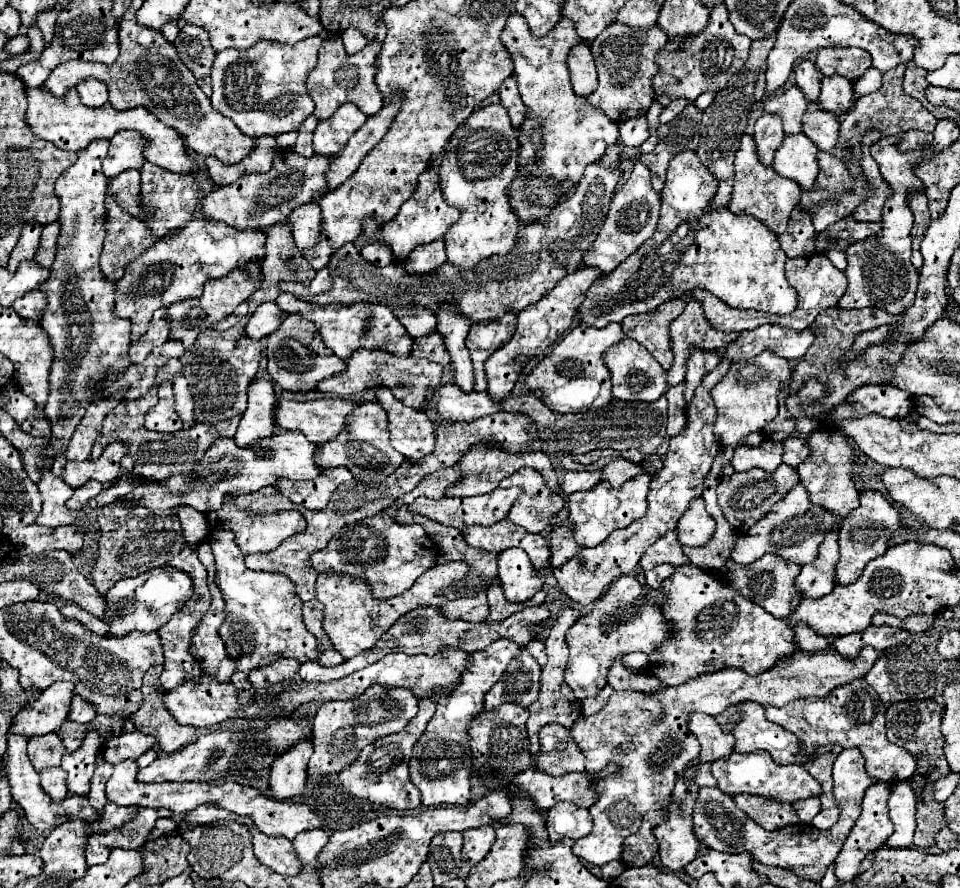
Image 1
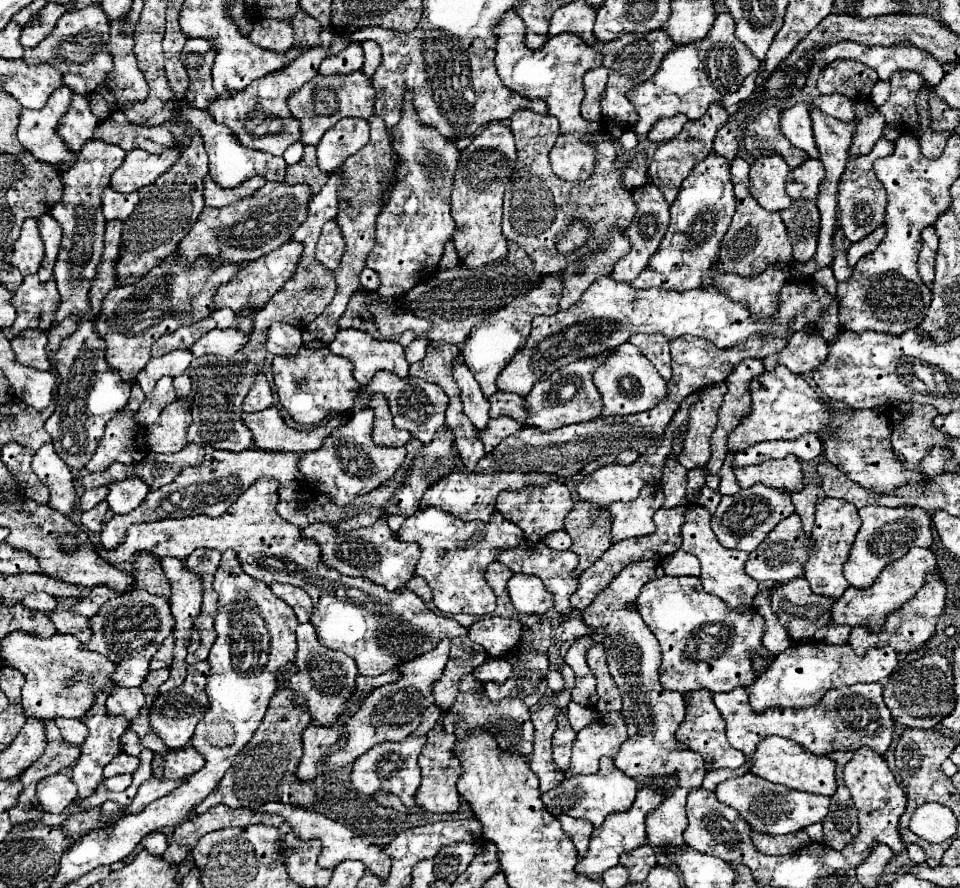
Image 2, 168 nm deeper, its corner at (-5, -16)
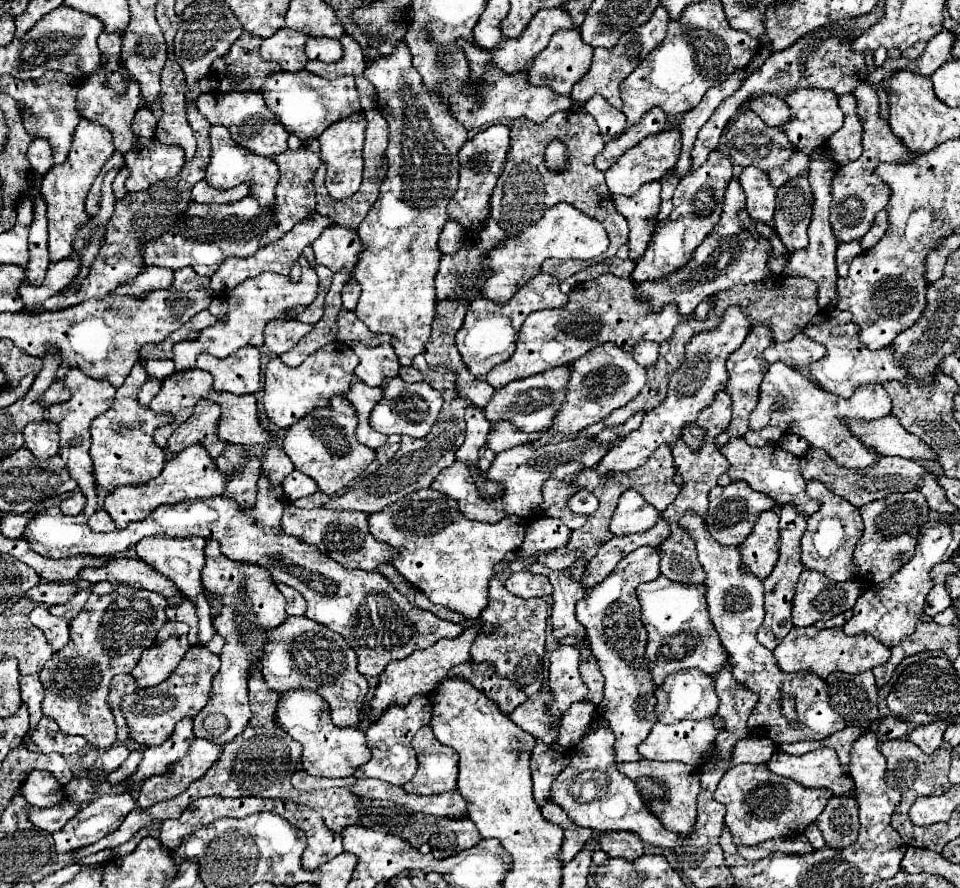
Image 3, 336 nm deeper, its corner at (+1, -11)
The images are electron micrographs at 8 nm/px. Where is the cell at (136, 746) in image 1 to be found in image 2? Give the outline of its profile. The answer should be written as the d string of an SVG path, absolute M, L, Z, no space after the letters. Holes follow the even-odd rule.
M120 752L106 768L104 768L104 778L112 778L112 776L118 776L118 774L132 774L138 766L138 758L136 756L130 756L126 752Z

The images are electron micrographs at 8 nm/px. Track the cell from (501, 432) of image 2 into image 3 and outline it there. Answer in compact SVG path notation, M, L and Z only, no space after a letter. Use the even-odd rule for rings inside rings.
M502 421L502 423L494 423L492 431L488 433L488 441L486 441L486 447L492 449L494 453L502 453L506 449L512 449L516 445L522 445L522 443L530 443L534 439L538 439L540 433L522 433L518 431L510 421Z

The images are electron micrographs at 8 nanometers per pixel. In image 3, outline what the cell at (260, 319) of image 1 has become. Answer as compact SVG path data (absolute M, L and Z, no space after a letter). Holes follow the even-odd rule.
M276 319L264 327L264 345L274 355L282 355L290 351L310 329L312 325L296 319Z

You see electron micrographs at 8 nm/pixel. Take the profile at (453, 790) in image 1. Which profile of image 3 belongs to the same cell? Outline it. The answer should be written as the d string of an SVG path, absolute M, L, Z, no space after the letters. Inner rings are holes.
M430 725L422 727L414 735L412 747L418 757L418 771L414 779L404 785L404 791L416 793L416 795L434 795L434 793L454 791L456 773L458 773L456 751L440 745Z

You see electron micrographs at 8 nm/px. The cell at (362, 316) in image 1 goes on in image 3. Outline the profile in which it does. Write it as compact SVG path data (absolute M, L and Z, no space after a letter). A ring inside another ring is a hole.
M352 343L352 351L358 355L360 363L354 375L370 387L384 387L386 377L396 377L400 371L398 357L390 343L368 347L364 343Z

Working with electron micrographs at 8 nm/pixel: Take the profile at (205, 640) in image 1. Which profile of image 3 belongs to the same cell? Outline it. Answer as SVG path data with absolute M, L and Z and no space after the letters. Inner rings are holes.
M150 537L150 539L142 539L136 543L136 553L144 563L150 563L150 567L154 567L158 573L166 575L184 595L186 599L190 599L190 603L194 603L196 607L196 615L200 619L198 625L198 645L204 647L212 637L214 637L214 627L212 627L212 615L210 615L210 603L206 603L206 595L204 595L204 585L200 579L200 571L204 567L204 547L206 541L202 537L184 537L184 539L170 539L170 537Z

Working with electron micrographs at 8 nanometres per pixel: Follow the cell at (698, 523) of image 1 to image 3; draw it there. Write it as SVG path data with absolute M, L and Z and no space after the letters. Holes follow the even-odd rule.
M686 511L686 515L682 515L680 523L678 523L688 535L692 535L694 543L696 543L696 553L698 553L698 561L702 565L702 569L706 571L706 599L708 599L708 611L710 611L710 619L722 639L722 645L730 651L730 663L732 663L732 675L736 679L736 683L750 687L750 691L754 691L758 695L758 703L754 707L754 713L750 713L748 719L748 727L750 727L750 735L766 735L772 743L776 745L784 745L784 743L796 743L796 741L820 741L830 737L832 733L844 729L844 727L858 727L864 731L870 731L872 723L878 721L878 689L874 683L874 673L866 671L866 673L858 673L858 675L846 675L846 673L830 673L826 679L818 679L816 675L796 675L796 673L784 673L778 669L776 659L772 655L772 651L768 651L766 647L762 647L756 641L756 631L762 625L764 619L764 585L756 575L750 575L748 571L742 569L742 559L740 559L740 551L738 547L724 547L720 543L716 543L702 517L698 517L698 513L694 511ZM790 695L796 703L796 715L798 715L798 723L790 723L784 715L782 715L782 699Z

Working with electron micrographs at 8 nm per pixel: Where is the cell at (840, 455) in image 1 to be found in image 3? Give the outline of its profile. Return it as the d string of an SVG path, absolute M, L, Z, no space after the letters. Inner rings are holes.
M808 481L806 491L810 499L820 503L820 509L808 517L808 527L802 537L802 565L810 571L818 571L826 575L832 581L854 579L856 567L852 565L852 551L864 531L858 509L854 509L846 499L834 495L820 481Z

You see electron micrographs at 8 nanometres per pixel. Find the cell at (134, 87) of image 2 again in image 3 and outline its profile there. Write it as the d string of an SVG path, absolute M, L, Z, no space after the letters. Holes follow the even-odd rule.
M120 61L120 71L122 71L122 75L126 75L126 79L128 79L126 91L124 91L122 95L118 95L116 91L110 91L110 87L108 87L106 81L104 81L104 77L106 77L106 67L102 67L100 71L96 71L94 77L86 79L86 81L80 85L80 91L78 91L78 111L80 111L88 121L98 123L98 125L104 125L106 129L110 129L112 135L114 135L114 147L116 147L116 151L124 155L126 151L130 151L132 143L136 141L136 137L134 137L130 125L132 125L132 119L134 119L136 111L140 109L140 83L134 81L134 79L128 75L128 71L126 71L126 67L124 67L122 61Z

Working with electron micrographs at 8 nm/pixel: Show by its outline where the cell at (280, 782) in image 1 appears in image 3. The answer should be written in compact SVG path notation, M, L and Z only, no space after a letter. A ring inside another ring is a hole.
M294 689L280 697L276 709L276 723L298 743L304 747L302 755L302 771L315 777L350 777L356 767L364 765L370 759L370 749L366 747L364 733L354 727L336 727L330 721L330 711L326 701L308 691Z

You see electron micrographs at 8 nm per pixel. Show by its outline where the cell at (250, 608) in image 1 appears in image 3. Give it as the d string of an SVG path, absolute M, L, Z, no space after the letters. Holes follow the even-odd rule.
M214 539L206 541L206 565L202 569L202 583L210 595L222 595L222 611L212 615L212 623L216 633L222 635L226 643L220 653L222 667L212 679L210 699L206 707L202 707L194 717L194 735L224 747L230 743L230 739L240 735L250 721L252 711L248 705L248 677L262 659L266 633L274 627L280 627L280 623L288 617L286 599L276 589L268 569L226 559Z

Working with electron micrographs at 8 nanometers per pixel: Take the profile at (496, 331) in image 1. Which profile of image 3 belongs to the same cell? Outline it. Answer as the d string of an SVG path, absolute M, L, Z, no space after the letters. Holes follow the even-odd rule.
M540 271L536 277L526 281L518 291L512 295L506 303L494 303L490 299L474 299L468 307L464 325L456 333L456 347L462 355L462 361L466 363L468 371L474 377L484 377L492 367L496 367L502 361L508 361L516 349L516 339L520 333L520 327L524 319L532 311L540 309L554 309L564 307L568 303L568 295L560 291L560 281L544 271Z

